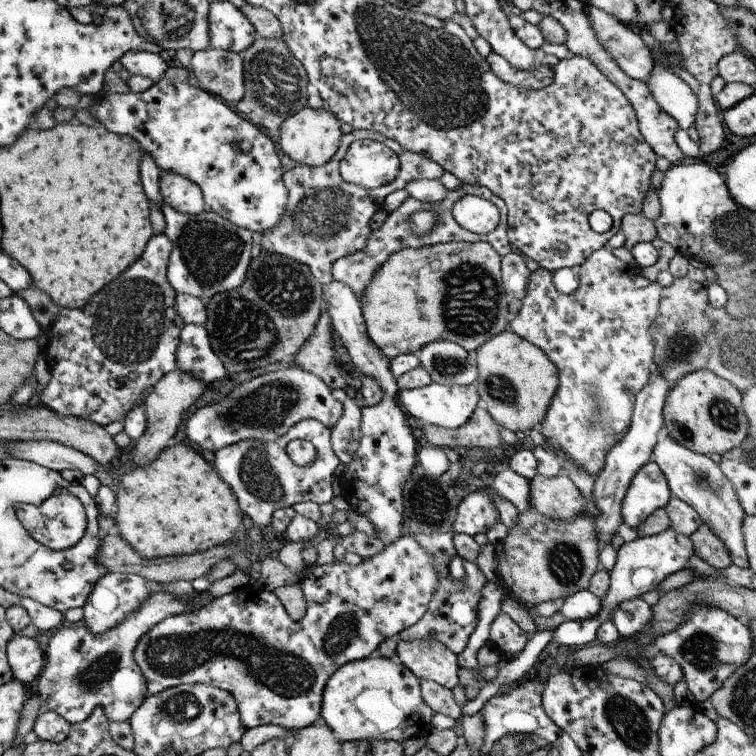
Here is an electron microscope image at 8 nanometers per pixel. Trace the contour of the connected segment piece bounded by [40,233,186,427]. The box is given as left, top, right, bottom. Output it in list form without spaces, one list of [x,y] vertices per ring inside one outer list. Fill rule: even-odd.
[[[164,233],[155,235],[140,259],[110,284],[110,296],[108,288],[104,288],[92,296],[85,308],[59,310],[52,328],[44,332],[47,339],[45,359],[52,375],[40,394],[40,402],[46,408],[61,416],[90,420],[102,427],[115,421],[123,422],[126,413],[144,396],[144,392],[177,368],[179,345],[186,322],[175,308],[177,293],[167,280],[167,267],[173,249],[170,237]]]

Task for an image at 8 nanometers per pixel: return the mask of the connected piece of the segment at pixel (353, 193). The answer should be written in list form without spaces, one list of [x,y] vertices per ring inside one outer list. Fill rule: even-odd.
[[[354,129],[350,134],[343,134],[339,151],[327,164],[320,167],[300,164],[284,172],[283,182],[290,194],[287,212],[284,212],[283,220],[280,220],[276,228],[260,233],[262,239],[258,241],[258,248],[268,254],[278,254],[307,265],[320,284],[329,285],[334,280],[333,267],[337,259],[343,259],[366,248],[366,242],[373,232],[370,228],[370,220],[376,214],[376,210],[382,210],[388,194],[405,189],[408,182],[412,180],[440,180],[444,173],[440,164],[436,164],[424,154],[408,152],[400,144],[378,132]],[[364,139],[382,142],[398,156],[400,168],[398,168],[398,176],[391,184],[381,188],[366,189],[348,183],[340,176],[339,165],[345,158],[348,148],[355,141]]]

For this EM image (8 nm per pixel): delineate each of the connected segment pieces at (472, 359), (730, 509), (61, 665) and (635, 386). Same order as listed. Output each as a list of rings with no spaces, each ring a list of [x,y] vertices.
[[[438,340],[417,352],[421,367],[440,385],[474,385],[477,383],[477,352],[467,352],[454,342]]]
[[[665,431],[652,452],[651,461],[665,475],[672,495],[688,504],[700,516],[703,524],[708,526],[720,538],[720,541],[724,542],[733,564],[739,568],[749,568],[748,554],[744,545],[744,530],[742,529],[746,512],[740,506],[735,489],[732,489],[719,464],[704,454],[699,454],[678,444],[676,440],[672,439],[672,436],[667,436]]]
[[[159,591],[142,600],[137,610],[129,613],[123,622],[104,633],[95,634],[82,623],[70,624],[66,622],[65,626],[59,627],[50,638],[48,650],[46,650],[47,664],[44,664],[44,671],[34,686],[34,691],[39,695],[44,708],[62,716],[70,724],[83,723],[97,710],[106,714],[109,722],[129,721],[146,702],[148,696],[147,678],[144,677],[143,670],[136,663],[135,649],[140,640],[156,624],[170,616],[186,613],[188,602],[192,602],[192,600],[188,600],[188,596],[184,600],[180,600],[166,591]]]
[[[608,246],[592,252],[576,272],[580,286],[572,294],[556,290],[552,272],[542,267],[532,272],[522,306],[509,323],[512,332],[540,348],[559,372],[559,386],[546,417],[538,426],[550,443],[550,450],[562,449],[573,463],[596,477],[605,466],[608,452],[628,434],[636,394],[646,387],[650,379],[656,344],[648,330],[658,316],[663,287],[644,278],[638,266],[616,258]]]

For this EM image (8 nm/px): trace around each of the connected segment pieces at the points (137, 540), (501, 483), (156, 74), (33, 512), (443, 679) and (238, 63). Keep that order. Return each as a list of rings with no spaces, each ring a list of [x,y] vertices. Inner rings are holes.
[[[182,443],[167,447],[154,462],[135,467],[120,480],[115,528],[142,559],[192,555],[232,543],[242,522],[231,486],[212,464]]]
[[[508,468],[496,474],[491,488],[499,496],[512,502],[519,512],[522,512],[532,509],[529,506],[529,482],[526,478],[514,472],[514,470]]]
[[[132,51],[120,60],[130,75],[140,75],[150,78],[153,82],[157,82],[167,74],[168,66],[166,62],[160,58],[158,53],[150,53],[147,51]]]
[[[60,488],[60,492],[54,492],[40,505],[21,503],[19,506],[16,506],[16,509],[18,509],[18,518],[22,522],[24,529],[36,541],[50,549],[60,551],[74,547],[86,535],[86,510],[79,498],[66,488]]]
[[[398,640],[397,661],[418,679],[432,680],[452,690],[459,684],[457,655],[436,640]]]
[[[221,49],[198,51],[193,54],[189,69],[198,87],[222,96],[228,104],[235,105],[244,97],[244,60],[240,55]]]

